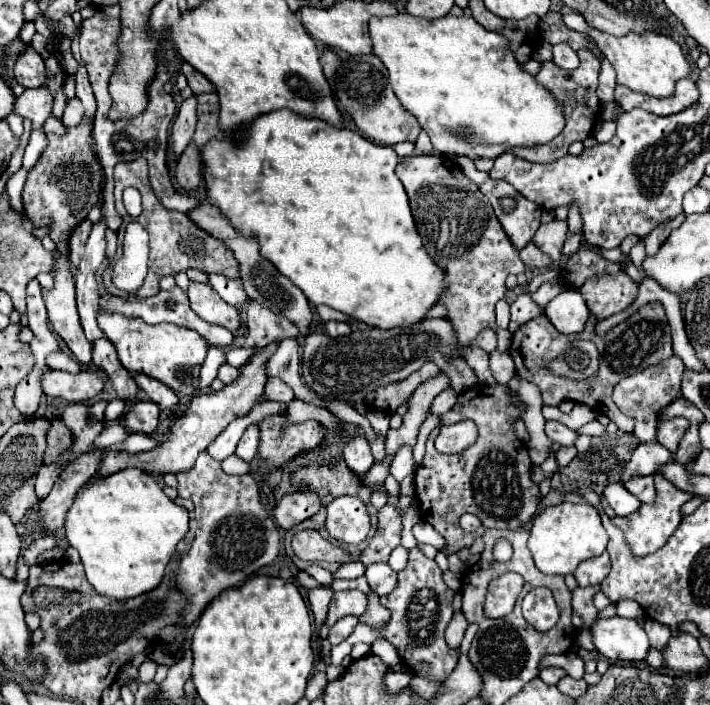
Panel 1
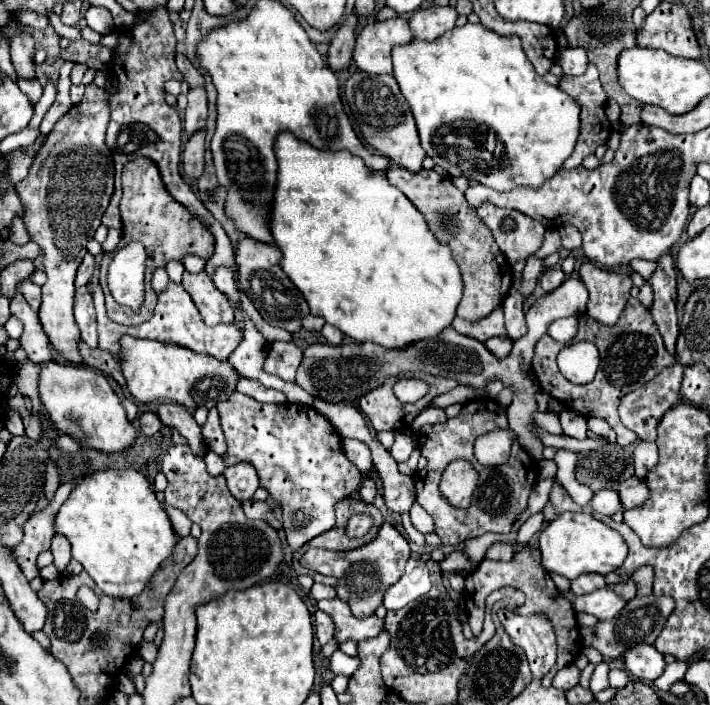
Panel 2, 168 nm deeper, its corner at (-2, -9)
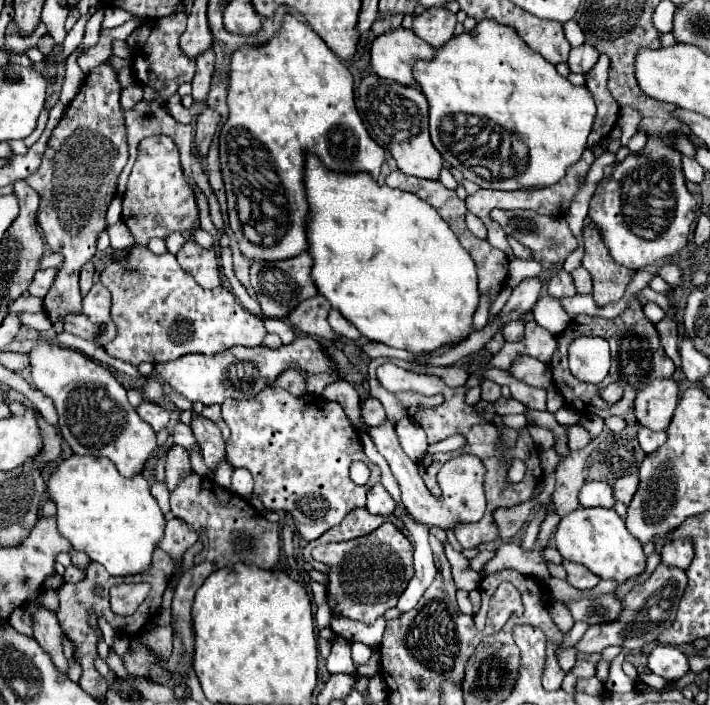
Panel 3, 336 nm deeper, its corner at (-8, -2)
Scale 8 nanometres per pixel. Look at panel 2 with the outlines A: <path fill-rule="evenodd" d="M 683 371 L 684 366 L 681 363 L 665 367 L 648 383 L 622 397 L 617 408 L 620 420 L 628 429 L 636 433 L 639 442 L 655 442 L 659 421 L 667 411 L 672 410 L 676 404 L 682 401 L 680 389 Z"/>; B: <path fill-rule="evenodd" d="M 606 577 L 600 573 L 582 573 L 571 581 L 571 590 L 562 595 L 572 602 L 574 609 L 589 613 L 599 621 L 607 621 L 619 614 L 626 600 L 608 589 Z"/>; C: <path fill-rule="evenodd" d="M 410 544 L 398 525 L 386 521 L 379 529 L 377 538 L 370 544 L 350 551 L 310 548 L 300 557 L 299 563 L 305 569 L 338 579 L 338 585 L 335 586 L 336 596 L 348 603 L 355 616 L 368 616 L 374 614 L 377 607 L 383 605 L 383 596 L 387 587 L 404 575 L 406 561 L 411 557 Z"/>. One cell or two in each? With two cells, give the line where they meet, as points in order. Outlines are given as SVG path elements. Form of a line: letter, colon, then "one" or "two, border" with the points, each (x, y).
A: one
B: two, border (607, 586), (582, 595), (576, 595), (569, 591)
C: one

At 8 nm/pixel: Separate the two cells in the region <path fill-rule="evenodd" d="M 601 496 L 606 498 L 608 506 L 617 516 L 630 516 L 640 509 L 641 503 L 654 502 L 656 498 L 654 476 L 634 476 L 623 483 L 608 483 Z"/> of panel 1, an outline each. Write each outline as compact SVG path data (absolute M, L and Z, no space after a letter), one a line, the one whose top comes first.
M634 476L623 482L624 488L638 498L641 503L654 502L656 498L656 488L654 485L654 476Z
M621 482L608 483L601 492L601 496L606 498L608 506L614 510L617 516L630 516L640 509L641 502L630 494Z

